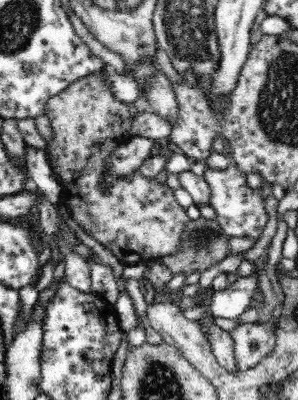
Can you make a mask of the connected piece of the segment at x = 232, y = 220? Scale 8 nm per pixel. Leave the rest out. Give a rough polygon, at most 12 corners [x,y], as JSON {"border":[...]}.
{"border":[[228,142],[212,147],[230,164],[207,166],[210,205],[228,238],[258,240],[268,222],[261,192],[231,161]]}

